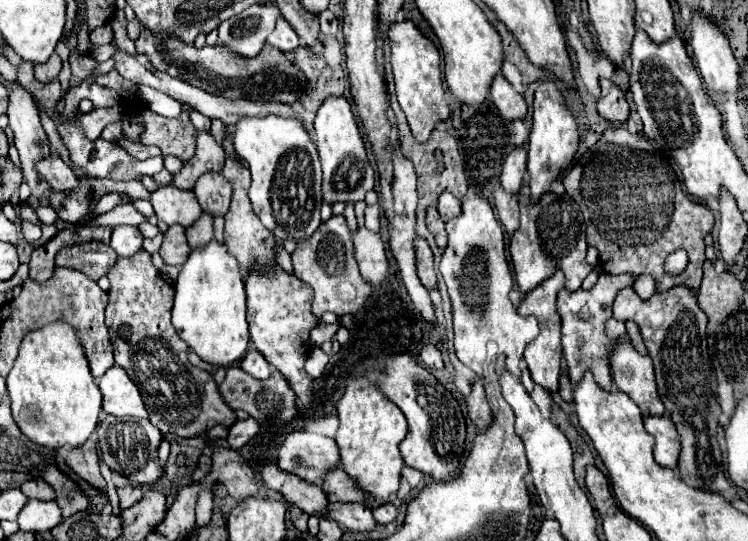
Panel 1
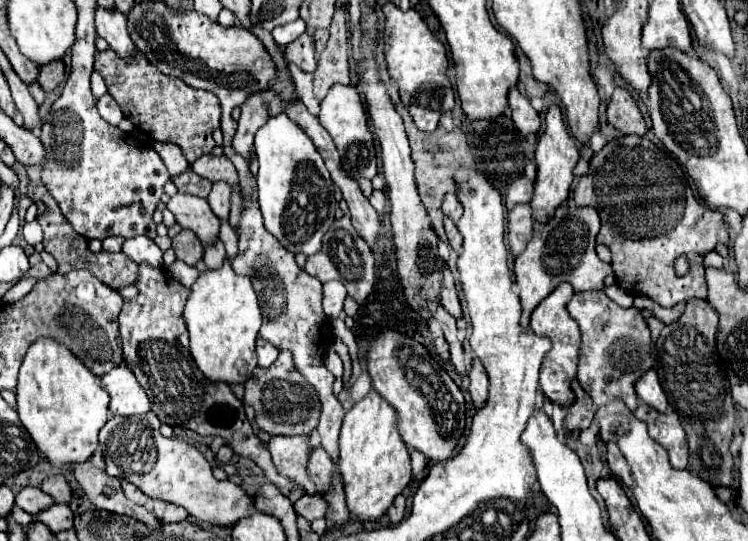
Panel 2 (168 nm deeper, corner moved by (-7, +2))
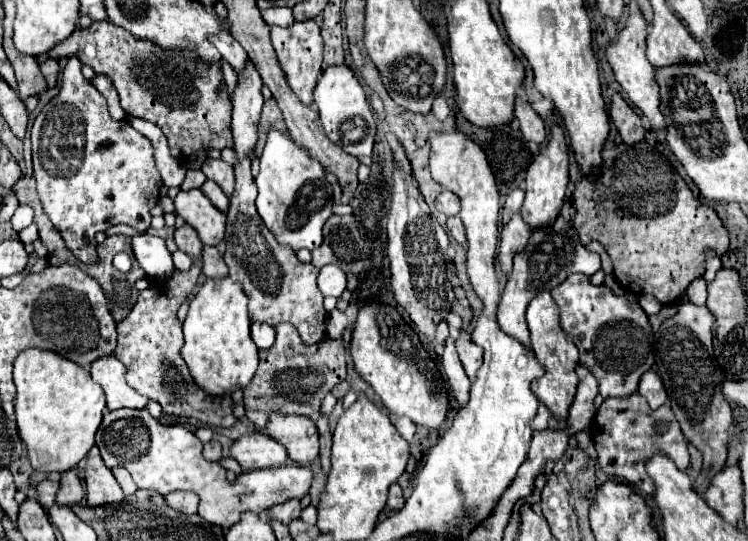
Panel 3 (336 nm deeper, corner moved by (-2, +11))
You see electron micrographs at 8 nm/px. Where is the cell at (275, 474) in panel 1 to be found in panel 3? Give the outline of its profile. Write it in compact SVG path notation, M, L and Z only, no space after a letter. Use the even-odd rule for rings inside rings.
M196 259L190 267L190 271L176 271L168 281L154 281L148 289L140 291L138 295L138 303L132 309L132 313L126 317L126 321L118 323L118 347L114 351L114 355L124 363L126 367L126 381L140 393L146 395L148 399L160 403L160 407L164 409L164 413L168 415L178 415L178 417L194 417L204 425L210 427L232 427L236 423L236 417L232 413L232 399L222 395L222 397L212 397L208 393L204 393L196 383L192 383L192 377L186 369L184 359L180 357L180 349L182 347L182 323L178 321L178 307L186 301L186 297L190 295L190 291L194 289L198 277L202 273L202 261Z

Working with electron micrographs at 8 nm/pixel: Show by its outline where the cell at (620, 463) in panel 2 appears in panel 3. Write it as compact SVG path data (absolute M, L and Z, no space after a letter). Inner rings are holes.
M632 393L630 397L624 397L624 399L606 399L596 411L596 417L592 423L592 439L596 443L598 463L602 471L608 477L616 477L632 485L632 489L644 495L654 495L654 483L646 473L646 461L652 455L656 453L668 455L680 471L686 471L690 465L686 439L680 431L680 425L672 409L668 405L662 405L660 409L652 411L640 393Z

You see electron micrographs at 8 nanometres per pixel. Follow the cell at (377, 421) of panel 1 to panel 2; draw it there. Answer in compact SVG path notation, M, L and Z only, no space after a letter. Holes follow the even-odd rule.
M371 390L345 414L339 448L339 472L343 476L349 510L361 520L383 516L395 496L401 494L411 480L409 450L399 434L395 408Z

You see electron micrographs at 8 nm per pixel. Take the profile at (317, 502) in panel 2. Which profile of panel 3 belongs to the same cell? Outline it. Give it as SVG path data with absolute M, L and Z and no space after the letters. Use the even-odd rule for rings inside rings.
M290 499L268 511L268 519L284 521L284 525L288 525L292 519L298 519L298 517L300 517L300 501L298 499Z

